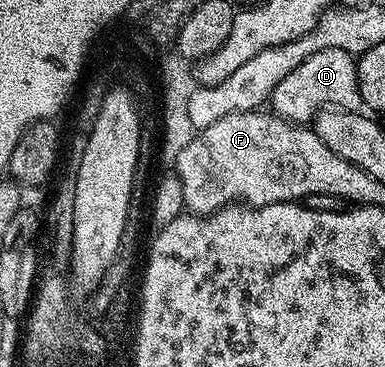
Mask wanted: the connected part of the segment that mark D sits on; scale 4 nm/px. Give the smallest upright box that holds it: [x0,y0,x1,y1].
[271,48,362,124]

